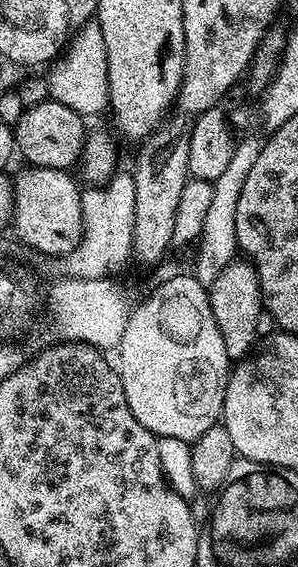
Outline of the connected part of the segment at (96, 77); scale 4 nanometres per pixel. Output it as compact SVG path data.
M92 18L82 24L71 37L65 51L54 61L49 72L50 99L69 106L77 115L90 118L108 107L107 103L107 51L105 37L101 34L98 19Z

